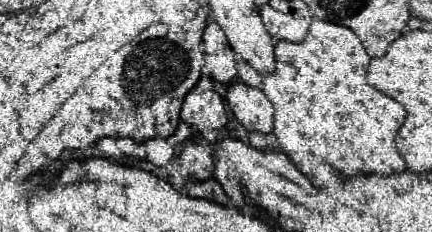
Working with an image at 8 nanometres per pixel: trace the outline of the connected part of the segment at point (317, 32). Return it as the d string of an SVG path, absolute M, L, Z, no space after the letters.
M313 19L309 35L301 43L287 43L287 41L277 43L277 71L265 77L263 93L275 107L275 137L283 153L315 185L323 185L317 179L313 179L313 169L319 163L327 163L347 177L359 173L393 175L393 173L403 173L407 169L397 149L397 135L401 125L405 123L407 111L393 97L367 85L365 77L369 65L371 65L371 57L367 55L355 31L329 21Z

